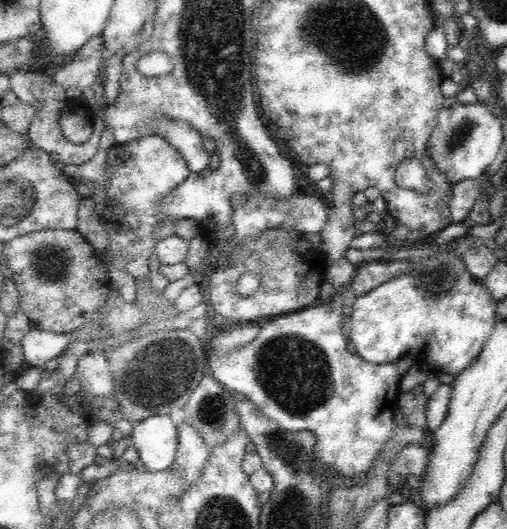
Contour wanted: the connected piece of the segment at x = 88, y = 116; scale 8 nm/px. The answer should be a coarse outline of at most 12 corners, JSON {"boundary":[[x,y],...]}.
{"boundary":[[84,97],[63,100],[60,128],[78,145],[93,137],[95,116]]}

